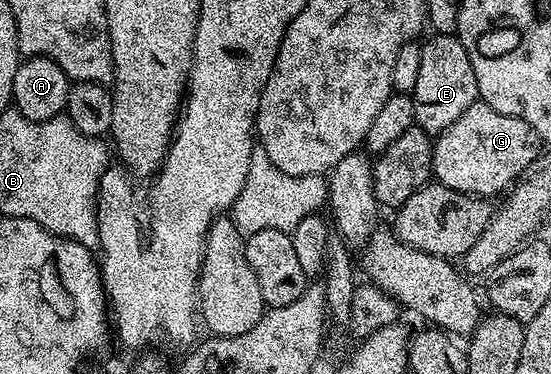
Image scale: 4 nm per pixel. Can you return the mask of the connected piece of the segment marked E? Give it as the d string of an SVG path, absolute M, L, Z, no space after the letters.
M433 34L431 38L423 40L420 48L422 65L418 65L418 81L410 96L415 126L435 137L454 125L454 121L458 121L458 117L462 117L470 105L478 102L480 90L474 77L474 65L470 65L470 57L459 37Z

